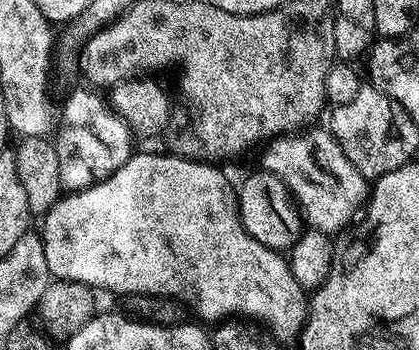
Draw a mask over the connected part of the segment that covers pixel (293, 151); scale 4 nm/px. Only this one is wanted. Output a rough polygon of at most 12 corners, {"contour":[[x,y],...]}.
{"contour":[[327,129],[267,145],[277,174],[313,230],[347,231],[369,179]]}

